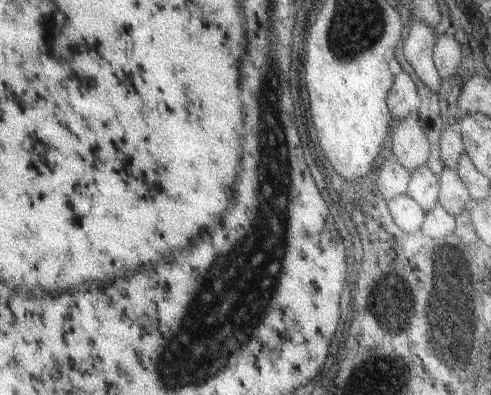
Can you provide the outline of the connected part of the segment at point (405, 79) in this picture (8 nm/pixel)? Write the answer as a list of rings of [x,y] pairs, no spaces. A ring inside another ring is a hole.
[[[400,71],[393,75],[393,84],[387,92],[385,104],[394,121],[401,120],[407,115],[417,114],[419,97],[412,76]]]

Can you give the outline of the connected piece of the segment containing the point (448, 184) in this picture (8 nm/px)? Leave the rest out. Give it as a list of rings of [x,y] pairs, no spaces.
[[[444,166],[437,175],[437,182],[437,205],[451,216],[463,212],[469,205],[471,198],[457,173]]]

